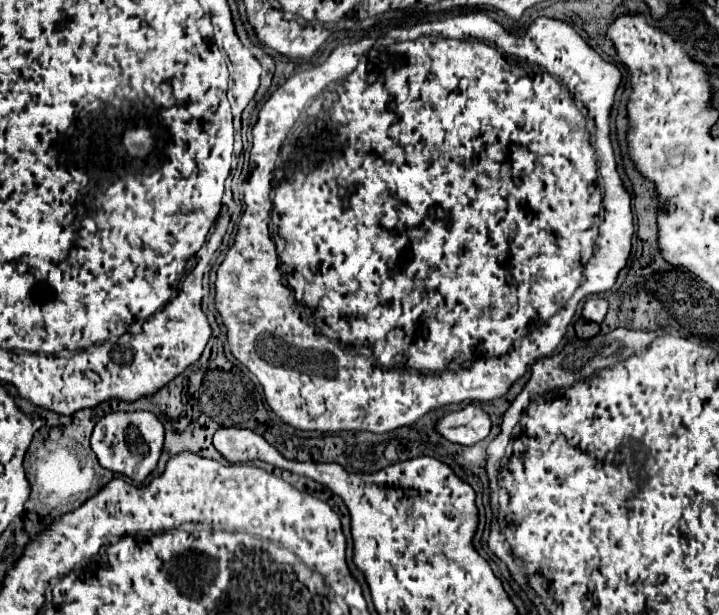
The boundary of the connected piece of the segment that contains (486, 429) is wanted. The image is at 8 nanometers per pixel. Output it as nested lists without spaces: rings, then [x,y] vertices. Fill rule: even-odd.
[[[468,404],[458,412],[448,412],[438,418],[434,428],[440,436],[454,444],[472,446],[490,434],[490,426],[490,416],[482,408]]]

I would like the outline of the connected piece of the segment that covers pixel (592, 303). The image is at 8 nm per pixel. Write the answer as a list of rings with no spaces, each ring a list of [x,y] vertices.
[[[602,296],[588,298],[586,304],[584,304],[584,308],[582,308],[582,316],[586,320],[590,320],[590,322],[596,322],[596,324],[600,324],[604,320],[606,312],[608,312],[608,300],[602,298]]]

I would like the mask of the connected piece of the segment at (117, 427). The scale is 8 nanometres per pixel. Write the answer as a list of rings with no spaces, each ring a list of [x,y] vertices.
[[[136,410],[136,412],[110,412],[100,418],[90,436],[90,446],[106,470],[118,470],[136,482],[146,480],[146,476],[154,470],[164,444],[164,426],[152,412]]]

